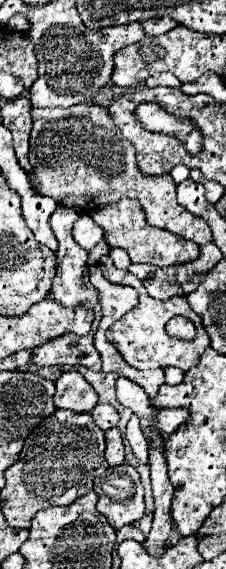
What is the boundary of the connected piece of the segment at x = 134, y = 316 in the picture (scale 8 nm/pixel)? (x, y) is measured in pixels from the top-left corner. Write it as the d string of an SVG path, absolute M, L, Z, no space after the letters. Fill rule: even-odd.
M103 266L102 273L104 277L111 283L131 286L139 292L139 304L133 308L133 312L127 312L121 320L117 320L109 332L107 332L107 340L119 350L119 354L123 356L123 360L137 368L137 370L151 370L151 368L167 368L167 366L177 366L181 368L183 372L191 370L193 366L199 364L199 358L201 354L205 352L205 348L209 346L209 336L201 324L201 318L189 308L187 300L183 296L177 296L177 310L175 310L175 298L171 298L169 302L161 302L161 300L155 300L147 294L147 290L143 288L143 284L139 282L139 278L129 273L127 270L120 270L115 266ZM173 316L183 316L187 320L191 320L195 324L195 338L193 340L181 340L181 338L171 338L167 332L165 332L165 326L167 322L173 318Z

